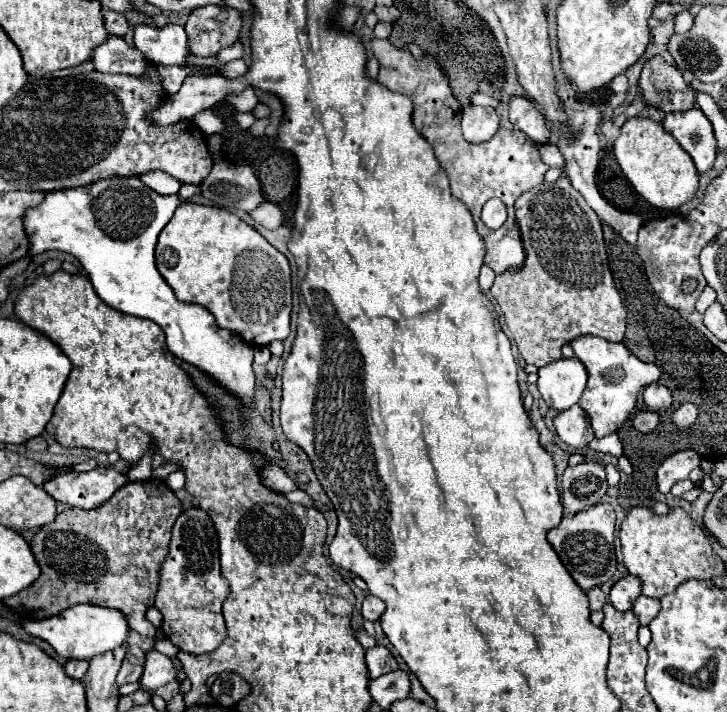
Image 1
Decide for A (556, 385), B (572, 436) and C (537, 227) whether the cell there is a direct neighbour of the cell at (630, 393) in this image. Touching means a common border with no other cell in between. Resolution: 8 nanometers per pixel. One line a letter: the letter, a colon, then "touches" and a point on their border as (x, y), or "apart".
A: touches (586, 374)
B: touches (588, 419)
C: touches (596, 336)

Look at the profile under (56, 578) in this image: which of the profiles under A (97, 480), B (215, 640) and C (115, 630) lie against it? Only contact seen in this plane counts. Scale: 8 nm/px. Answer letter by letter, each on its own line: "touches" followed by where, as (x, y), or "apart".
A: touches (102, 503)
B: touches (166, 557)
C: touches (85, 603)

